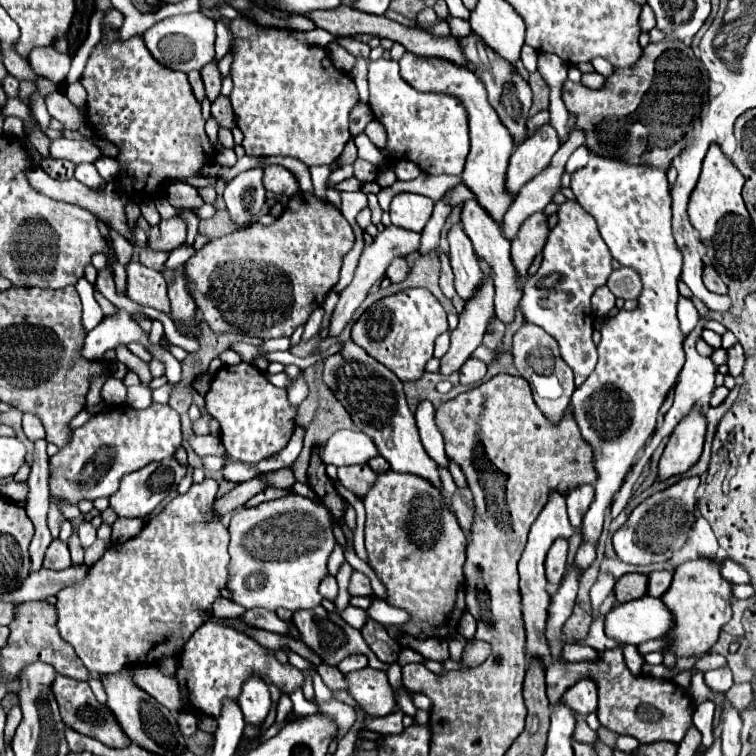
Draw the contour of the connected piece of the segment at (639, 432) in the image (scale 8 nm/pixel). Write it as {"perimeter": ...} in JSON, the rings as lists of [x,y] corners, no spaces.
{"perimeter":[[[592,154],[588,164],[572,174],[570,188],[580,206],[596,218],[600,234],[612,256],[622,266],[632,266],[640,272],[644,290],[638,298],[636,310],[624,310],[602,320],[598,364],[586,382],[574,390],[570,402],[572,416],[582,432],[582,438],[594,452],[592,462],[598,478],[594,482],[594,502],[590,504],[582,522],[582,544],[572,566],[566,570],[562,584],[550,596],[546,640],[550,646],[550,658],[558,662],[564,662],[562,626],[572,614],[582,572],[596,560],[596,546],[602,534],[604,516],[614,504],[614,498],[620,492],[638,452],[654,432],[658,410],[668,390],[676,384],[680,368],[684,366],[684,334],[676,316],[682,256],[670,228],[672,212],[666,172],[648,164],[628,164],[616,156]]]}

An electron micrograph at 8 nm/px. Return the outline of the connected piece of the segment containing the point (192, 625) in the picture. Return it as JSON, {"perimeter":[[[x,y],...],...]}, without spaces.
{"perimeter":[[[204,478],[204,482],[200,484],[192,484],[190,490],[186,494],[178,494],[160,514],[156,514],[154,518],[148,520],[148,524],[144,526],[144,530],[130,538],[128,542],[122,542],[122,544],[110,544],[106,554],[90,568],[88,572],[88,578],[84,578],[84,582],[80,584],[72,584],[64,590],[58,592],[58,602],[56,602],[56,608],[58,608],[58,630],[60,630],[60,636],[70,642],[78,654],[78,658],[82,660],[82,664],[92,672],[92,674],[110,674],[110,672],[118,672],[124,664],[132,664],[132,666],[138,666],[138,664],[148,664],[152,660],[160,660],[162,656],[176,656],[180,654],[182,646],[186,644],[186,640],[192,636],[192,632],[202,624],[206,622],[206,618],[212,614],[212,602],[216,600],[216,596],[220,596],[220,588],[226,586],[226,578],[228,578],[228,530],[220,524],[220,518],[216,516],[210,516],[210,506],[216,498],[216,492],[218,492],[218,482],[214,478]]]}

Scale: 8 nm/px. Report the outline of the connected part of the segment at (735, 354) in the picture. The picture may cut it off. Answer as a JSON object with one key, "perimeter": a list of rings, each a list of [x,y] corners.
{"perimeter":[[[736,342],[732,348],[728,348],[726,350],[728,352],[728,368],[730,368],[730,374],[734,376],[734,378],[738,378],[740,376],[740,372],[742,372],[742,366],[744,366],[744,352],[742,352],[742,346]]]}

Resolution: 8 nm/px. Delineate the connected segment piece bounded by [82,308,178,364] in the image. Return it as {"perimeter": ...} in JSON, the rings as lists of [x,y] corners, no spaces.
{"perimeter":[[[118,308],[116,314],[112,314],[112,316],[104,316],[102,322],[94,330],[88,332],[82,354],[84,354],[84,358],[94,360],[94,358],[102,358],[106,350],[112,350],[120,344],[128,346],[130,342],[140,342],[144,348],[150,348],[158,360],[178,364],[178,360],[168,350],[164,350],[160,344],[152,344],[148,340],[148,334],[122,308]]]}

